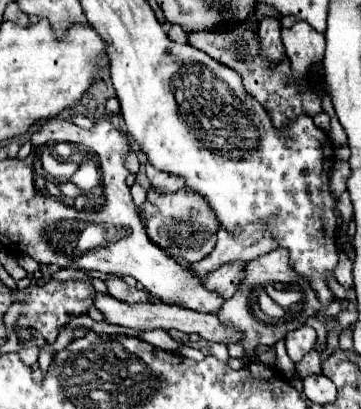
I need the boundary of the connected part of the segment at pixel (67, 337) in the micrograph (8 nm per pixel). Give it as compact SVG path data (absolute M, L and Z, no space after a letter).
M67 329L60 332L56 341L53 344L47 344L50 347L53 355L56 355L58 351L66 348L74 340L74 329Z

